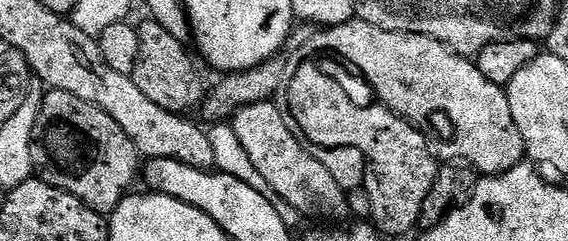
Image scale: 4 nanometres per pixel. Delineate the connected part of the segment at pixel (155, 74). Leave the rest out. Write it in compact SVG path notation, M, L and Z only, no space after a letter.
M146 17L143 23L139 22L137 29L140 37L140 57L136 61L132 78L140 93L144 93L148 101L156 101L160 109L190 113L193 107L194 110L201 108L208 87L207 84L202 84L202 75L194 64L195 56L186 52L187 44L172 37L172 33L168 33L168 29L164 29L164 25L160 25L153 17Z

